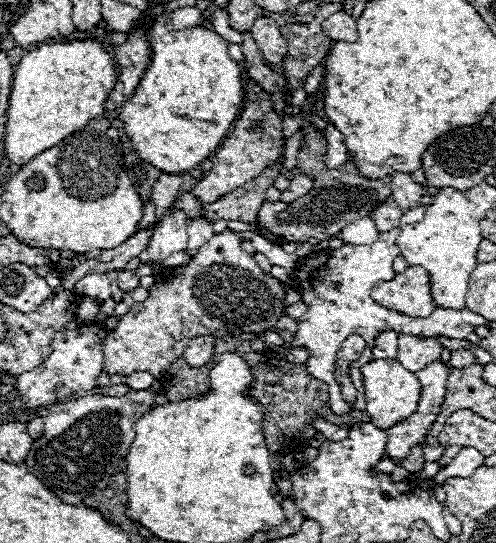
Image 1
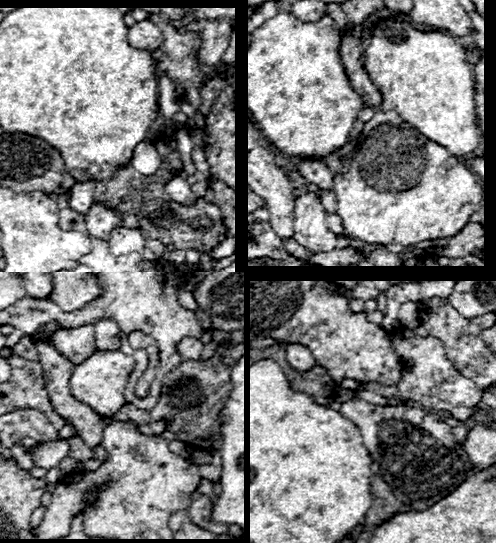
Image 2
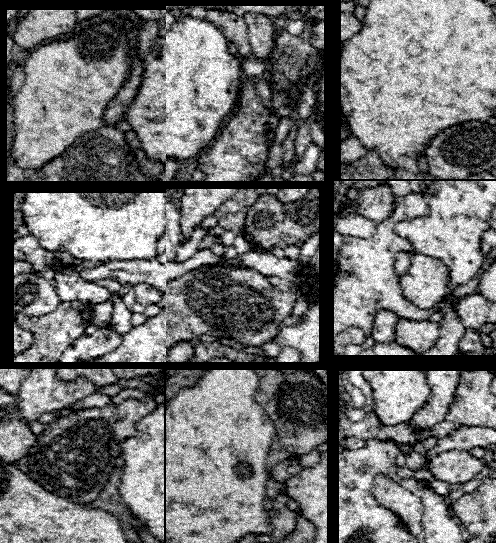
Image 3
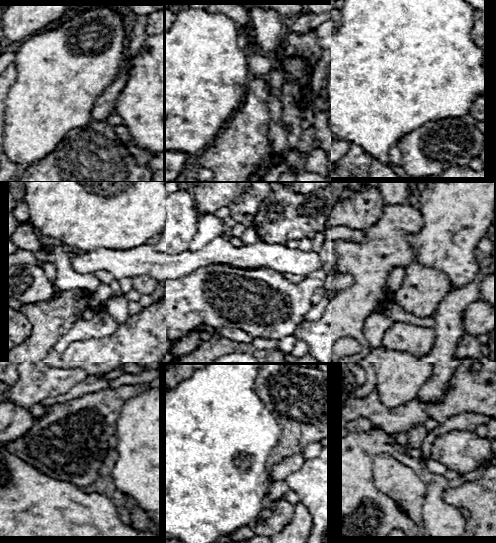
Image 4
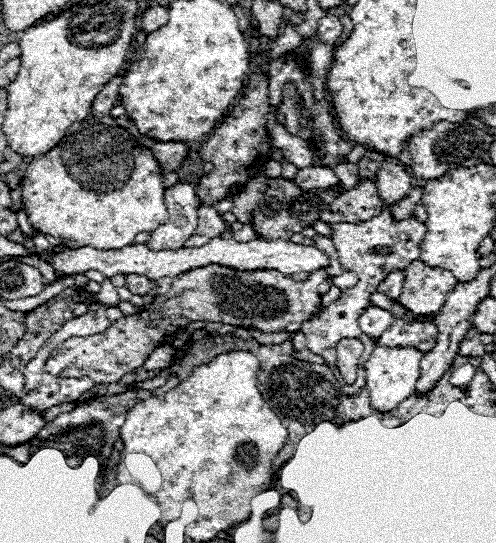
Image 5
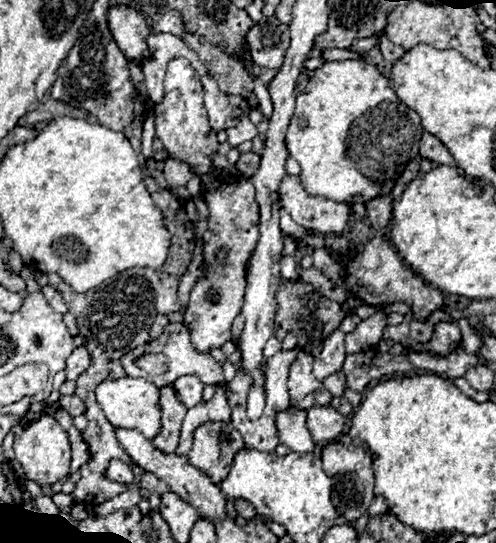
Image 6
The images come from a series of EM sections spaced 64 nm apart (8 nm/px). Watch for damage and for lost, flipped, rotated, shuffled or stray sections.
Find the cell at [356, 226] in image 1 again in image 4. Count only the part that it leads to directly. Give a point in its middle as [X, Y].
[345, 233]

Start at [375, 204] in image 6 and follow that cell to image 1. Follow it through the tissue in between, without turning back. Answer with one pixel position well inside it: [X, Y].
[164, 195]

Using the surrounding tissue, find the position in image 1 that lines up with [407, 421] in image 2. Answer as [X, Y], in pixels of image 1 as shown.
[89, 412]

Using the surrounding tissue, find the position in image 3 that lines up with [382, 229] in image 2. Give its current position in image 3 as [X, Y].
[113, 246]

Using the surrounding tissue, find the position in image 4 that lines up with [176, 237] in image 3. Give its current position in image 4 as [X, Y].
[188, 232]

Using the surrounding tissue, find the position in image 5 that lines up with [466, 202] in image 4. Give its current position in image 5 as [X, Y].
[468, 201]

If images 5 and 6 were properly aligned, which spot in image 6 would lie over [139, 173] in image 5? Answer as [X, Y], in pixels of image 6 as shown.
[359, 175]

